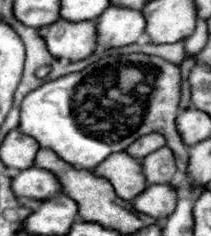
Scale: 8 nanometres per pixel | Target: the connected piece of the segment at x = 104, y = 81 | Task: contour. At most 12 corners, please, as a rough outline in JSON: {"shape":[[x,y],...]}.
{"shape":[[105,56],[41,84],[19,132],[77,170],[165,136],[177,170],[179,66]]}

